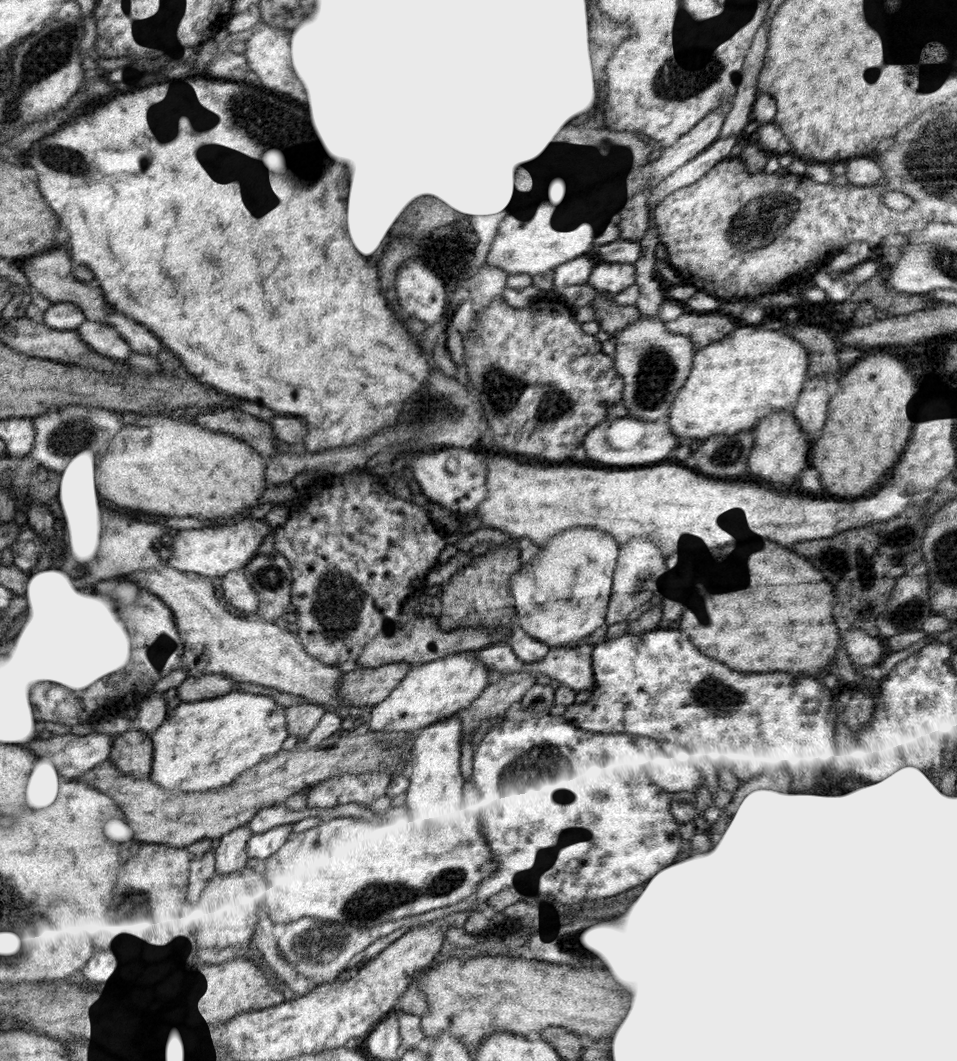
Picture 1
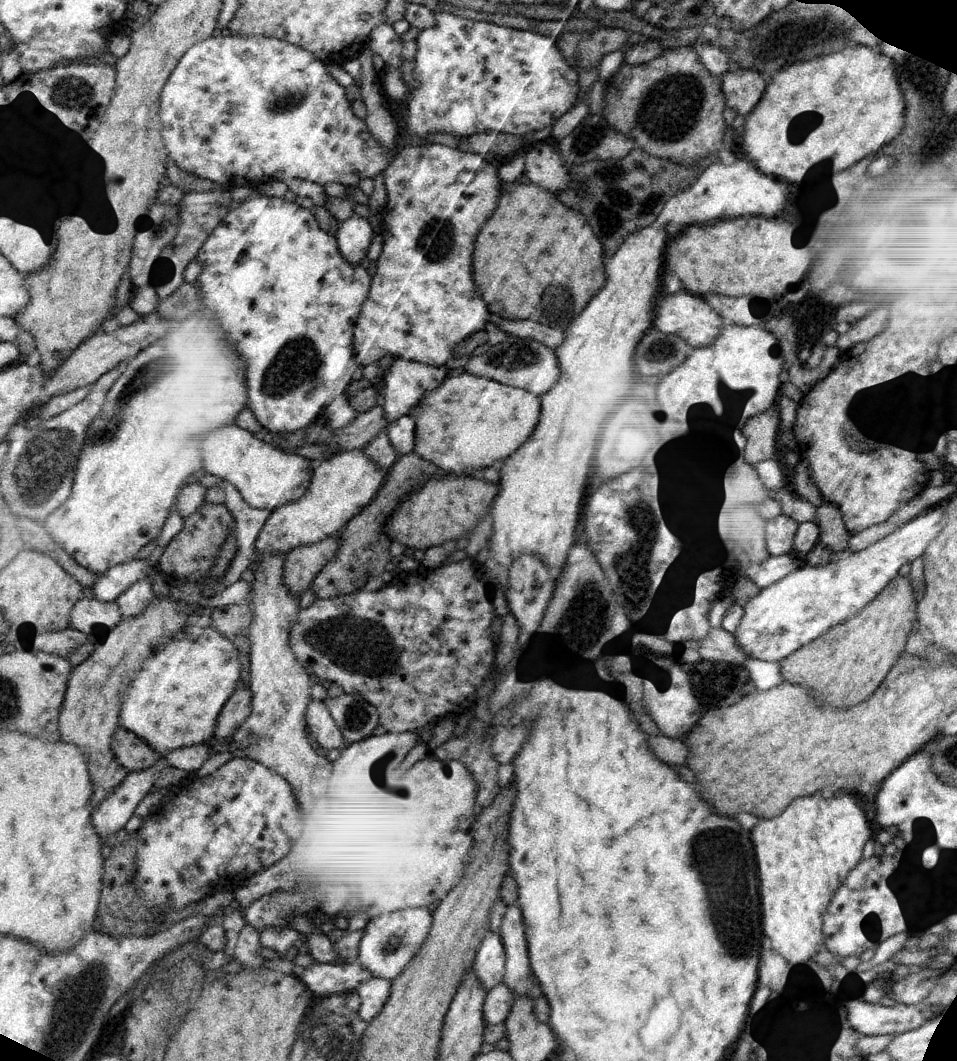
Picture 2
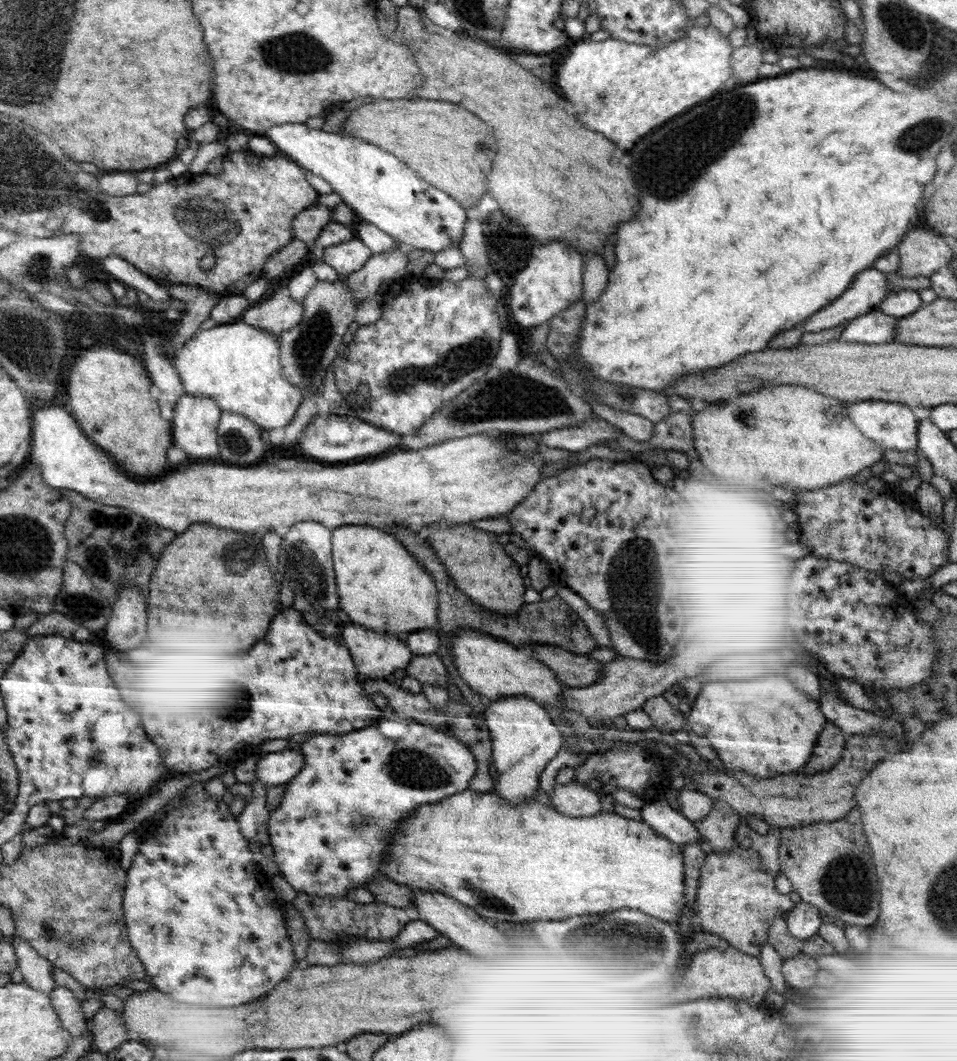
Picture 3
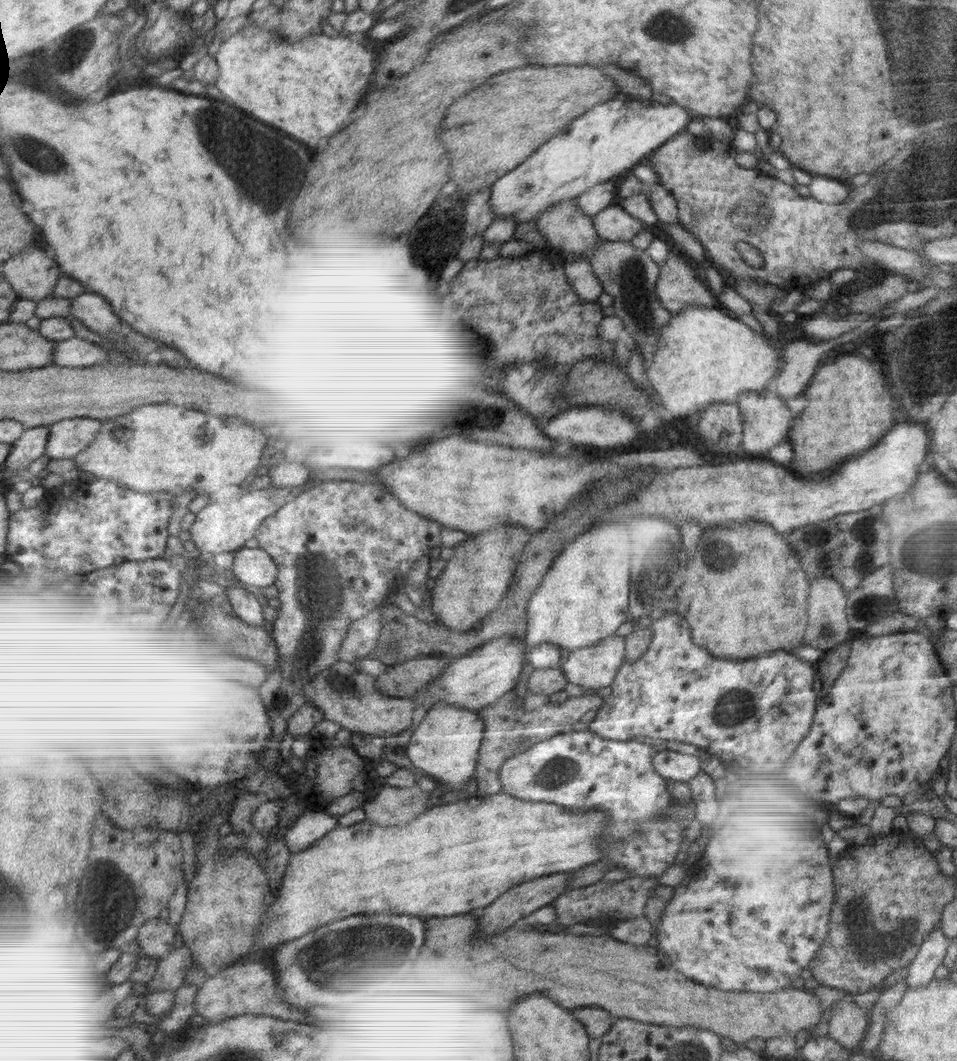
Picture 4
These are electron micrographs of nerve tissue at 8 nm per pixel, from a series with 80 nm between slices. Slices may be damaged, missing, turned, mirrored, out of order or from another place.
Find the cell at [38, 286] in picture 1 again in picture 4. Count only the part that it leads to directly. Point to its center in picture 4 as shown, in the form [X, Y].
[33, 277]

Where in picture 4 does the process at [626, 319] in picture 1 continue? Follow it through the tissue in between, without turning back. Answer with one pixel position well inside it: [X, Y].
[570, 233]

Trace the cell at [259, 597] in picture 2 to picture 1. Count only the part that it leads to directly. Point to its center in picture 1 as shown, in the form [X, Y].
[256, 651]

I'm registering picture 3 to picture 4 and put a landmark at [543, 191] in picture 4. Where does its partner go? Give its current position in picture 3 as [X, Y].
[416, 219]

